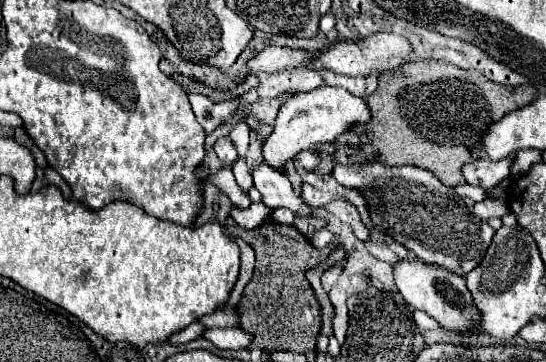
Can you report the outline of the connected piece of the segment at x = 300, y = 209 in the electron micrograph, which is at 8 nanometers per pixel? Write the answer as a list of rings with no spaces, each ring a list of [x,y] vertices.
[[[263,162],[253,172],[253,184],[261,192],[263,202],[269,208],[285,206],[285,208],[293,210],[297,216],[311,216],[319,208],[319,206],[307,204],[301,196],[297,196],[291,188],[289,178],[279,172],[273,172],[273,168],[269,168]]]

